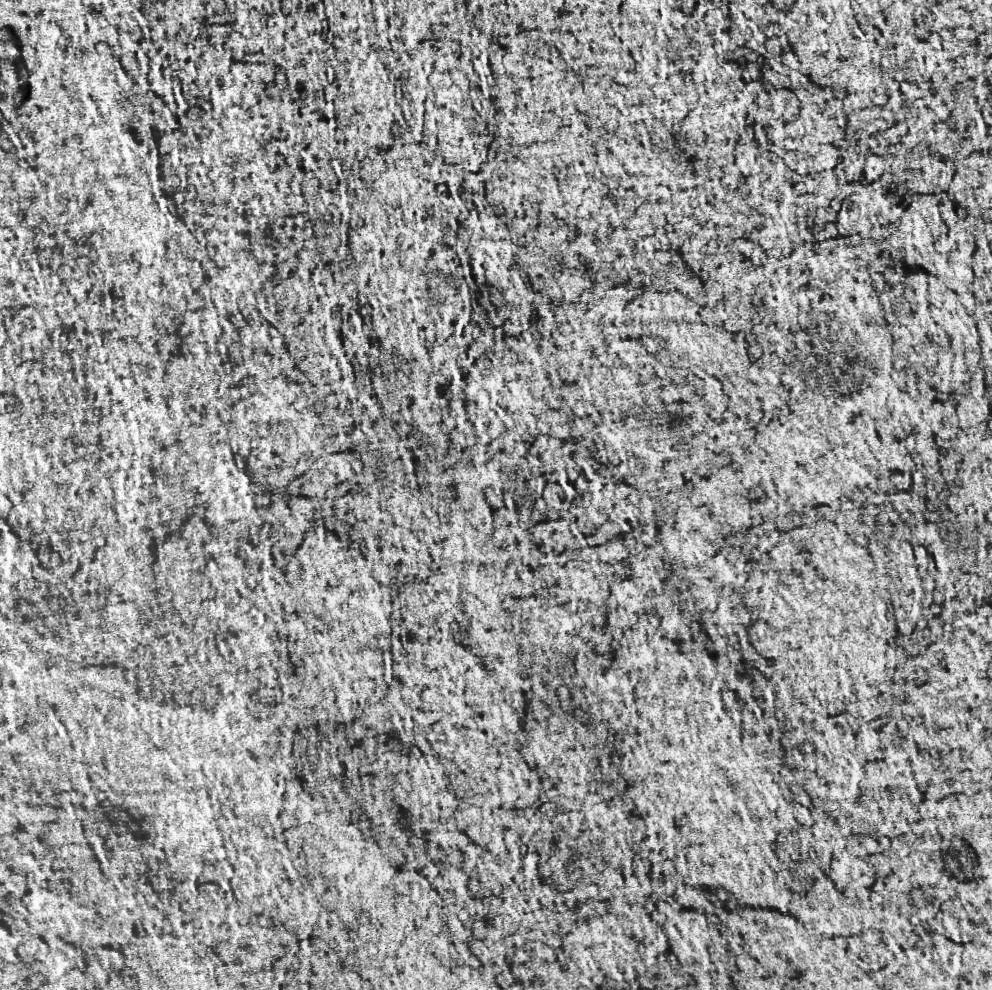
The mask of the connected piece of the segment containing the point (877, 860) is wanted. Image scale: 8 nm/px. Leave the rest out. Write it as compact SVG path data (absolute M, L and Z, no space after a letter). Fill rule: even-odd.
M882 853L880 855L872 855L872 859L868 859L868 863L876 871L878 877L886 877L886 875L892 873L892 861L890 861L890 857L886 857Z

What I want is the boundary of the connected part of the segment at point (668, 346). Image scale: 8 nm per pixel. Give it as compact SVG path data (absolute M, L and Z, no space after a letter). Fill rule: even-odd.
M642 291L624 307L624 311L606 331L616 339L638 341L648 353L668 367L696 367L712 377L724 377L744 371L750 364L743 351L743 344L734 343L720 333L708 331L694 311L692 301L678 291Z

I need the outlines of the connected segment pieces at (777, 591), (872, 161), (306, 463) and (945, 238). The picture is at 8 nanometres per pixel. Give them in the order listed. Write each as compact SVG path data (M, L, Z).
M820 519L820 521L812 523L812 525L794 527L794 529L786 531L782 535L782 539L770 549L768 559L762 565L758 583L760 583L760 589L758 589L756 599L754 599L754 607L748 613L748 617L750 617L750 623L746 627L748 641L756 649L756 653L760 657L764 657L768 663L772 663L774 671L782 675L790 695L798 703L810 707L818 715L834 717L834 715L842 715L852 701L864 699L864 697L876 697L878 693L888 689L890 677L892 677L892 671L894 671L894 665L896 665L896 643L894 643L894 639L896 639L896 617L894 617L894 611L896 609L892 607L892 597L888 595L888 591L884 591L884 583L880 583L880 575L876 575L876 563L870 557L866 547L860 547L858 543L854 543L836 523L826 521L826 519Z
M870 155L866 161L864 161L864 181L876 181L884 171L884 161L876 155Z
M354 371L336 383L318 387L306 381L288 381L284 373L258 381L258 391L232 407L232 431L246 439L252 449L248 465L256 479L284 487L302 475L324 453L354 449L380 421L380 407L358 381Z
M942 191L944 195L938 193L928 193L928 195L920 195L914 197L902 213L902 219L898 223L898 239L900 239L900 255L904 259L906 265L910 267L918 267L918 269L926 269L928 273L936 275L952 293L966 293L972 287L974 275L972 275L972 257L976 251L976 243L972 243L972 239L968 237L966 229L964 229L964 221L962 215L958 213L956 205L952 203L952 199L948 197L946 191Z

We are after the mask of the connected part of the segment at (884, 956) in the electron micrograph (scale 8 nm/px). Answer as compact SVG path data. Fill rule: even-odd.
M862 933L844 939L844 951L852 963L856 963L864 971L878 971L886 967L894 953L880 941L876 933Z

